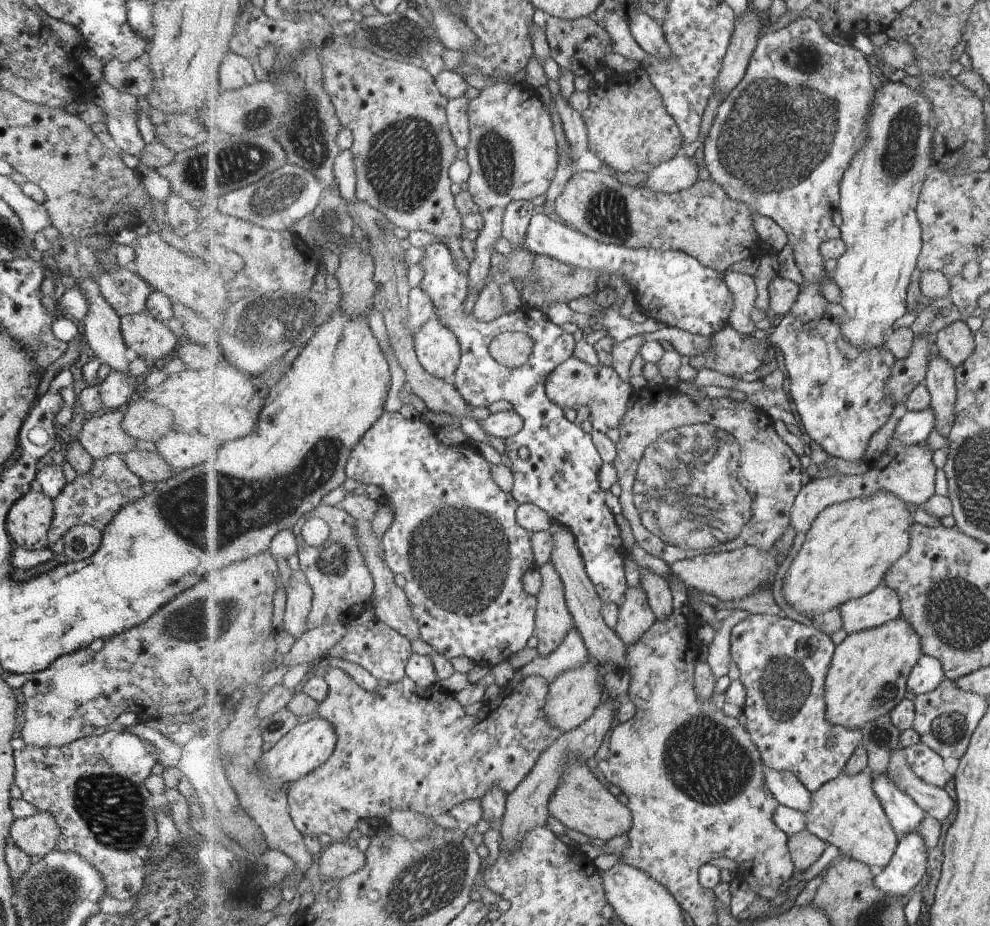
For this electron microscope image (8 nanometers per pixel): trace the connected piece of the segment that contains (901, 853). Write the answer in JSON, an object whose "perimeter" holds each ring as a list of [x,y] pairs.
{"perimeter":[[[916,830],[901,838],[887,868],[876,872],[876,887],[888,895],[907,898],[927,874],[929,849],[923,842],[924,836]]]}

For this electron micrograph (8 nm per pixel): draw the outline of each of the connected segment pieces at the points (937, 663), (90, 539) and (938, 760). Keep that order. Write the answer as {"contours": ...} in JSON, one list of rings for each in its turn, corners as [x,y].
{"contours":[[[[923,655],[922,659],[911,671],[908,690],[913,697],[930,693],[939,688],[947,678],[942,661],[931,655]]],[[[91,525],[71,527],[62,536],[63,554],[69,561],[77,562],[91,556],[100,545],[102,533]]],[[[925,743],[908,746],[904,752],[916,775],[927,784],[945,788],[951,782],[951,778],[954,778],[945,768],[944,757]]]]}

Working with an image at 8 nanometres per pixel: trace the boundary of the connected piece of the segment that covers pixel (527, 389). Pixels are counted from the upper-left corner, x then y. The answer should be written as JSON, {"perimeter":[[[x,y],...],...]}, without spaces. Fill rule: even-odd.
{"perimeter":[[[440,242],[431,243],[424,249],[424,255],[420,265],[424,269],[424,278],[419,286],[431,297],[435,314],[458,336],[462,346],[462,362],[452,379],[454,385],[460,390],[465,400],[474,406],[486,408],[493,402],[507,400],[525,421],[523,430],[508,438],[505,443],[505,455],[512,463],[510,468],[514,483],[511,489],[513,496],[520,502],[538,504],[546,510],[557,523],[567,527],[576,536],[581,554],[586,562],[588,575],[591,577],[596,591],[604,604],[612,604],[620,607],[626,601],[627,578],[625,578],[625,557],[629,554],[623,547],[621,530],[615,522],[615,513],[606,503],[606,491],[599,482],[599,471],[604,463],[601,454],[597,452],[590,434],[585,434],[577,424],[573,424],[565,418],[563,409],[555,404],[546,391],[549,375],[568,358],[574,356],[576,342],[575,336],[559,325],[547,319],[541,309],[530,306],[520,306],[514,313],[503,314],[494,321],[479,320],[473,312],[465,312],[465,298],[467,298],[467,282],[470,282],[469,273],[465,275],[454,259],[451,249]],[[500,332],[529,332],[535,339],[533,354],[520,367],[508,367],[493,358],[490,353],[490,344]]]}

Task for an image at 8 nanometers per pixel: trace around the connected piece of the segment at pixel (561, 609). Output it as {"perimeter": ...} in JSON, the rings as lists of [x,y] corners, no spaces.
{"perimeter":[[[553,561],[539,568],[544,580],[538,594],[536,610],[537,651],[547,658],[563,644],[574,626],[574,620],[566,603],[566,585]]]}

